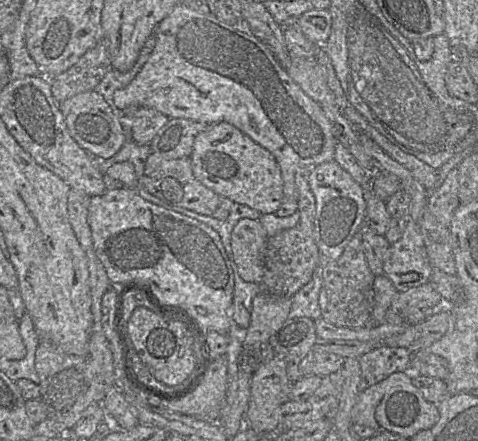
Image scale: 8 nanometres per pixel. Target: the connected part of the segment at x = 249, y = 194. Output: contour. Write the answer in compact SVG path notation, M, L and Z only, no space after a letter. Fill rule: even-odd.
M221 121L208 126L206 130L196 136L190 158L195 178L219 196L246 205L257 210L260 214L275 213L280 207L284 193L278 163L268 150L257 144L234 125Z

